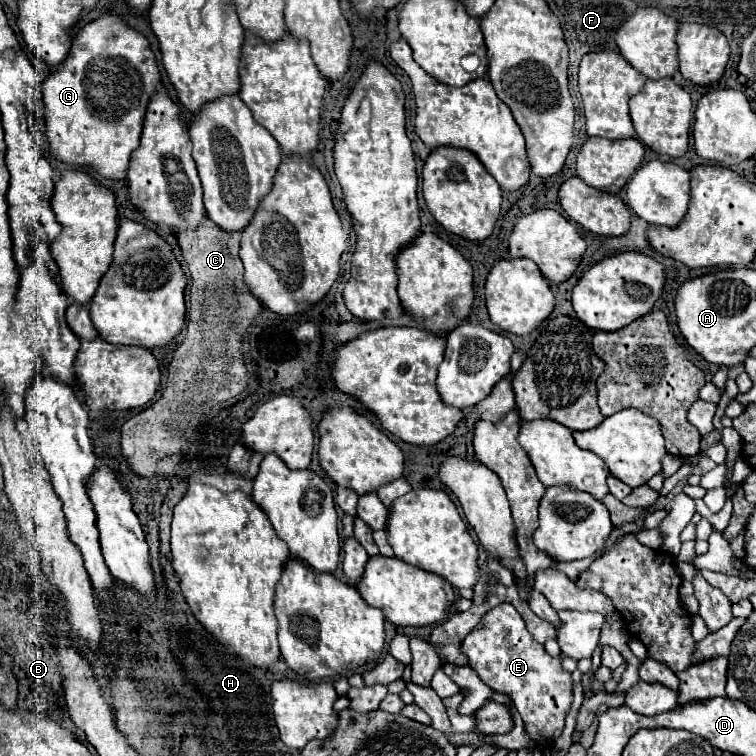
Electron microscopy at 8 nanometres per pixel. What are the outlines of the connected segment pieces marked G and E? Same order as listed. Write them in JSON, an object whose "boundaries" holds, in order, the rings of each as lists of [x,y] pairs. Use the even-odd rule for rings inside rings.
{"boundaries":[[[[101,12],[93,22],[85,24],[73,38],[69,56],[55,66],[43,82],[45,100],[45,126],[51,154],[67,164],[91,166],[105,178],[125,178],[131,152],[139,146],[143,116],[149,96],[159,84],[159,68],[149,40],[133,30],[115,12]]],[[[499,604],[491,608],[481,618],[479,626],[463,640],[463,652],[469,656],[469,666],[489,688],[509,694],[529,736],[541,746],[551,746],[563,732],[565,714],[573,702],[571,674],[561,668],[559,658],[551,658],[545,652],[543,644],[533,644],[521,614],[513,608],[513,604]]]]}

